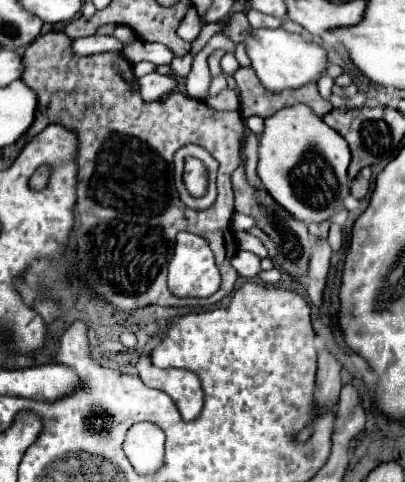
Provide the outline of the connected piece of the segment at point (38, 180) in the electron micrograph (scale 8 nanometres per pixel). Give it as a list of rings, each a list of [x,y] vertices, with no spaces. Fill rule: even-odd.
[[[39,168],[35,174],[33,174],[33,178],[29,180],[29,186],[31,188],[35,188],[35,190],[41,190],[41,188],[45,188],[45,184],[47,184],[47,176],[51,174],[51,170],[49,168]],[[39,170],[41,170],[41,174],[39,174]]]

